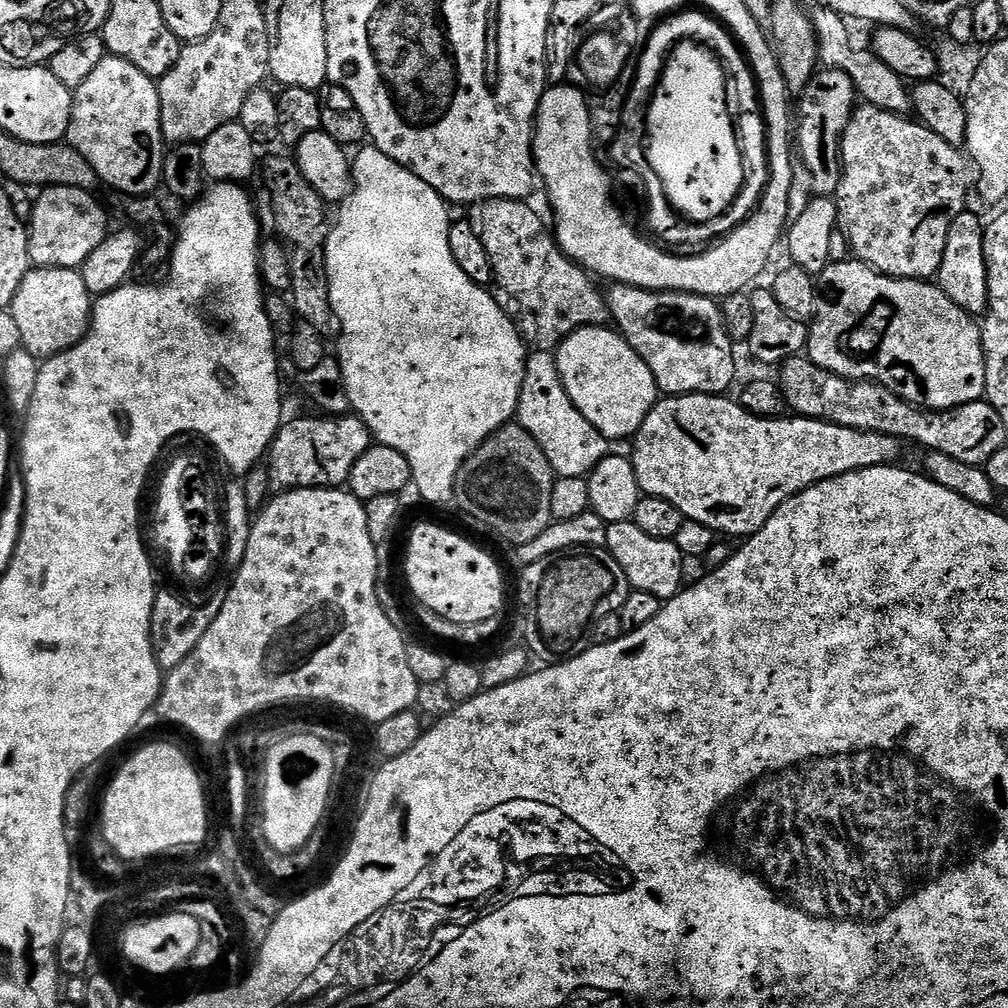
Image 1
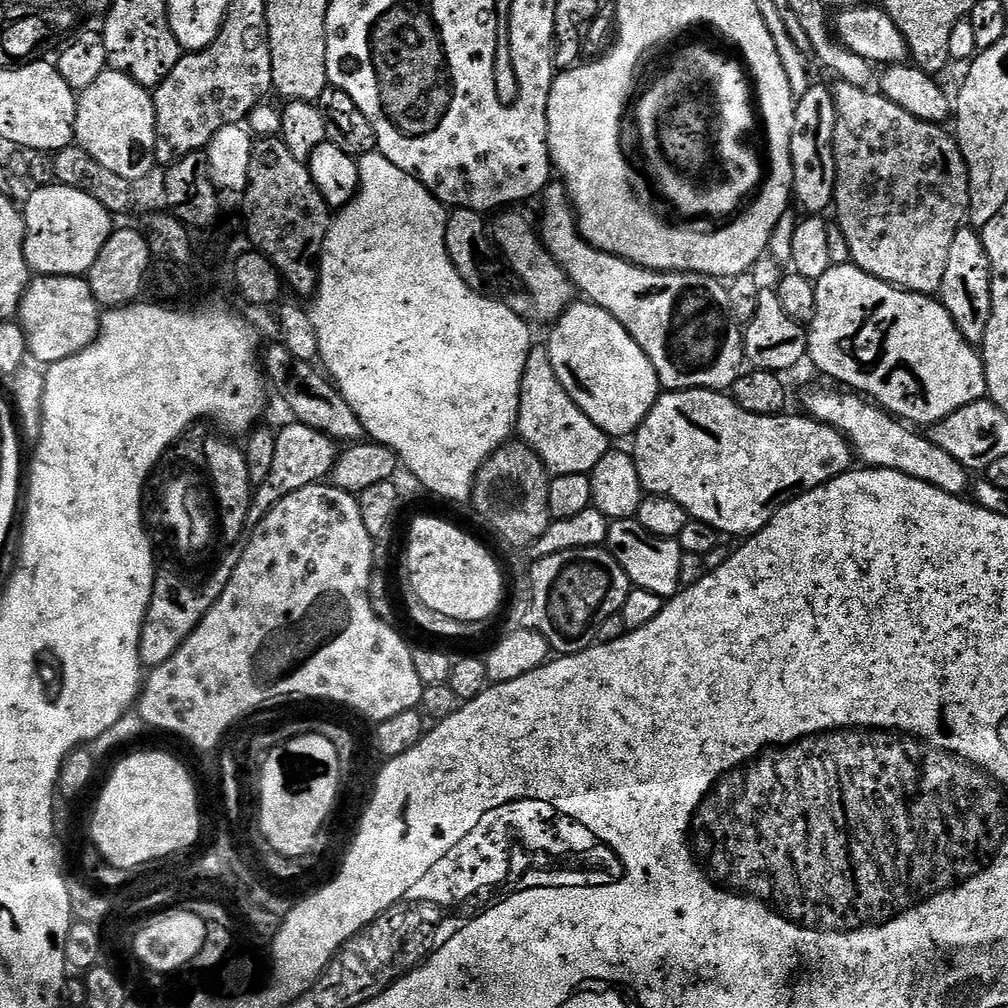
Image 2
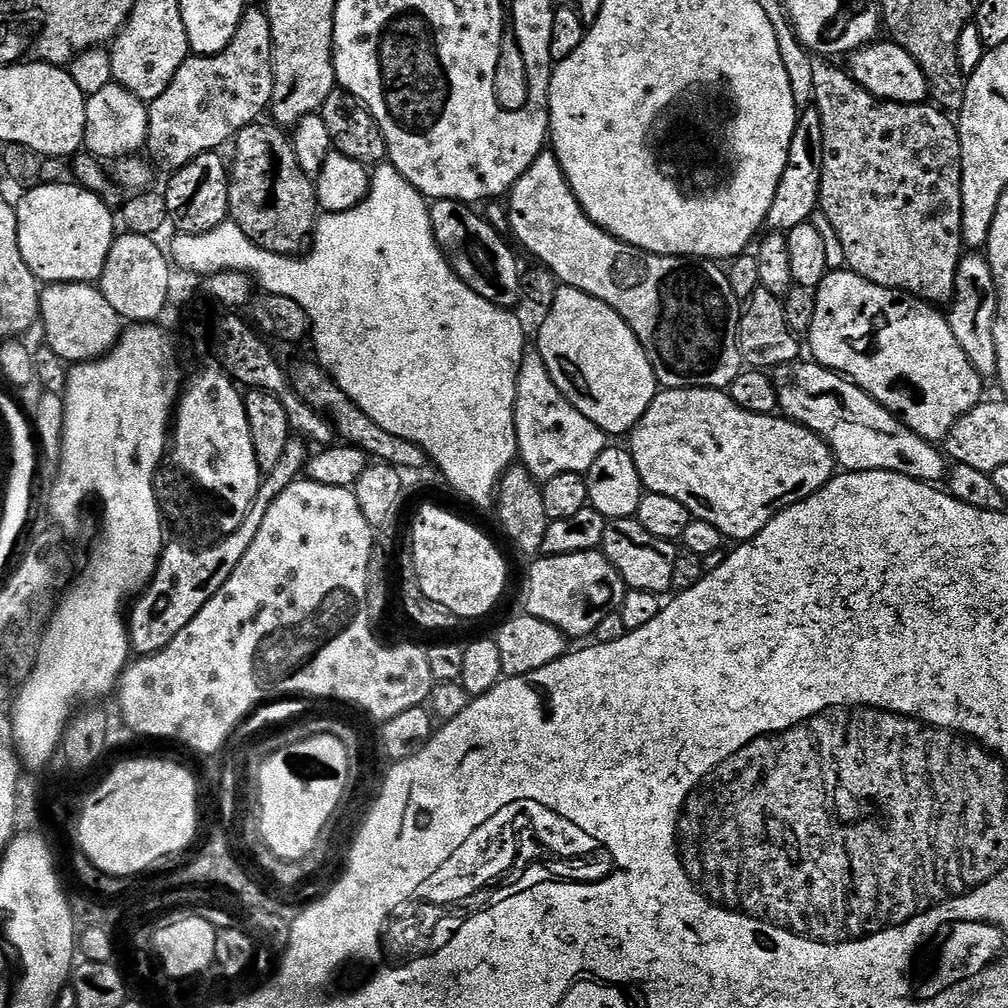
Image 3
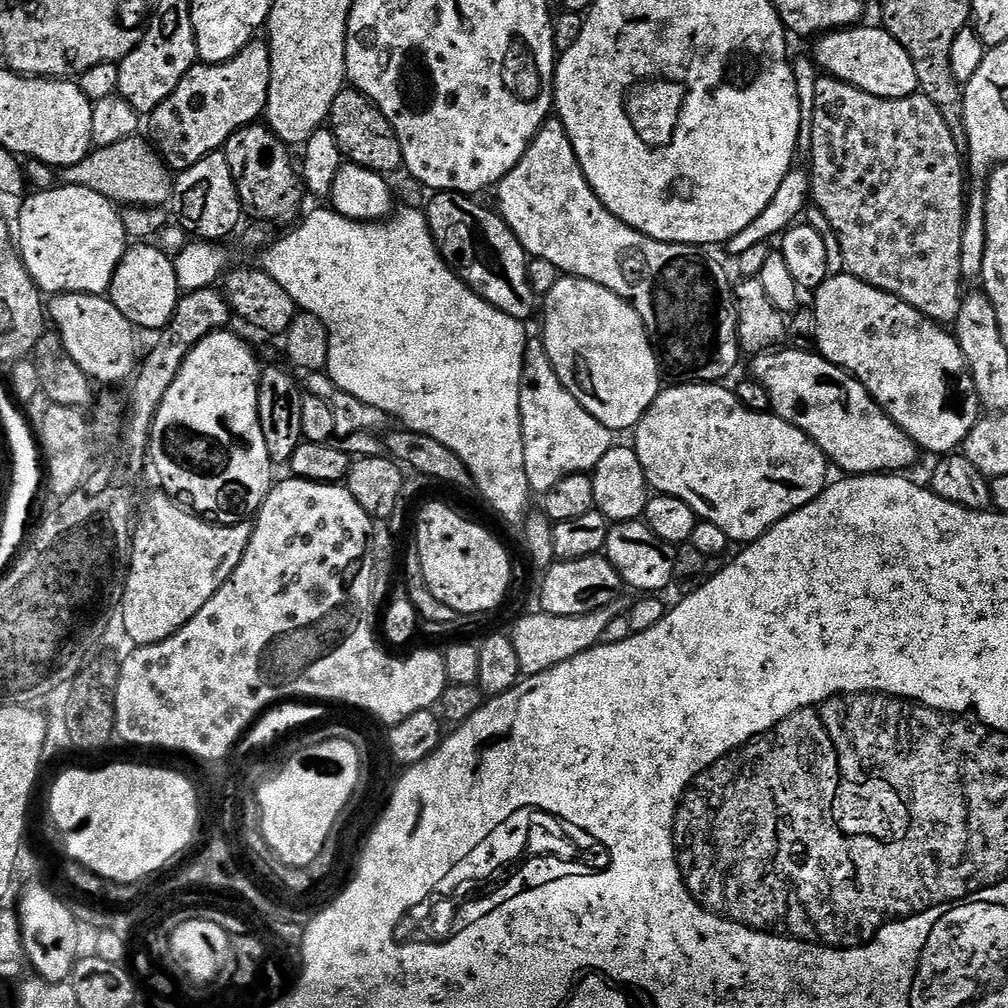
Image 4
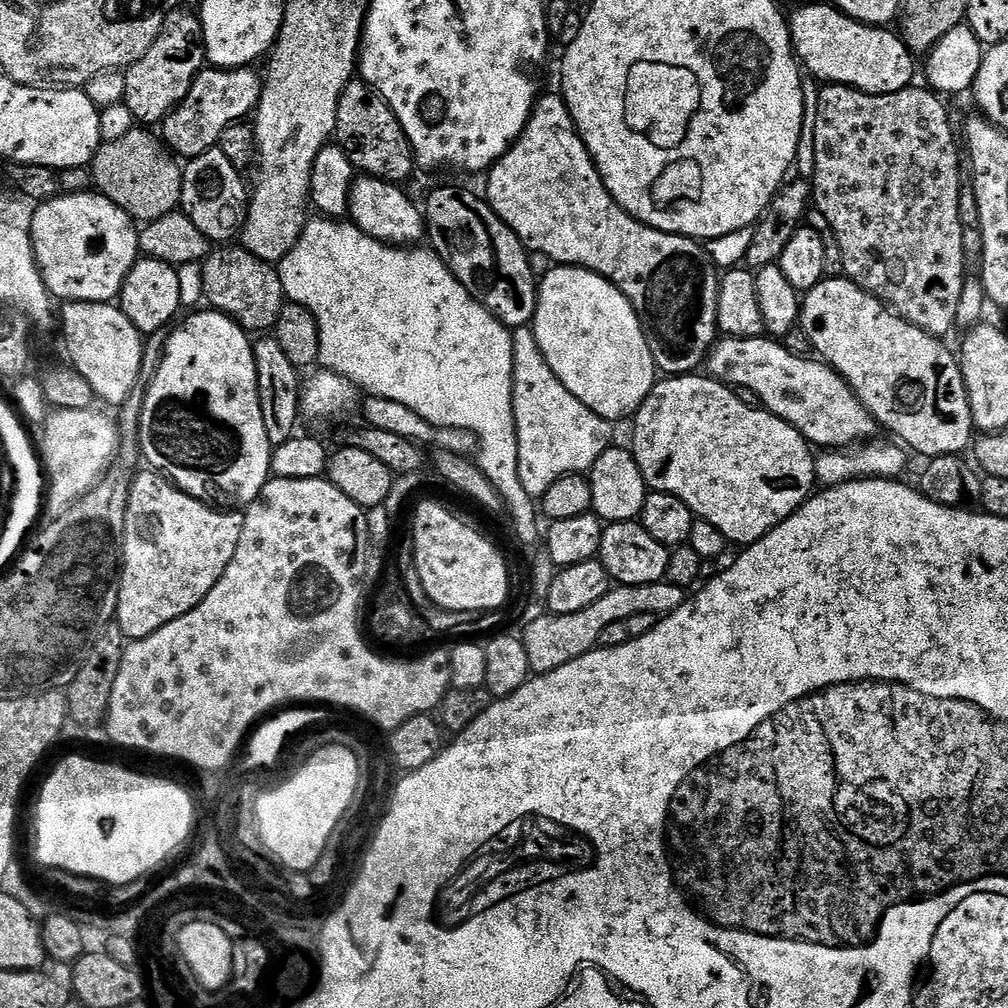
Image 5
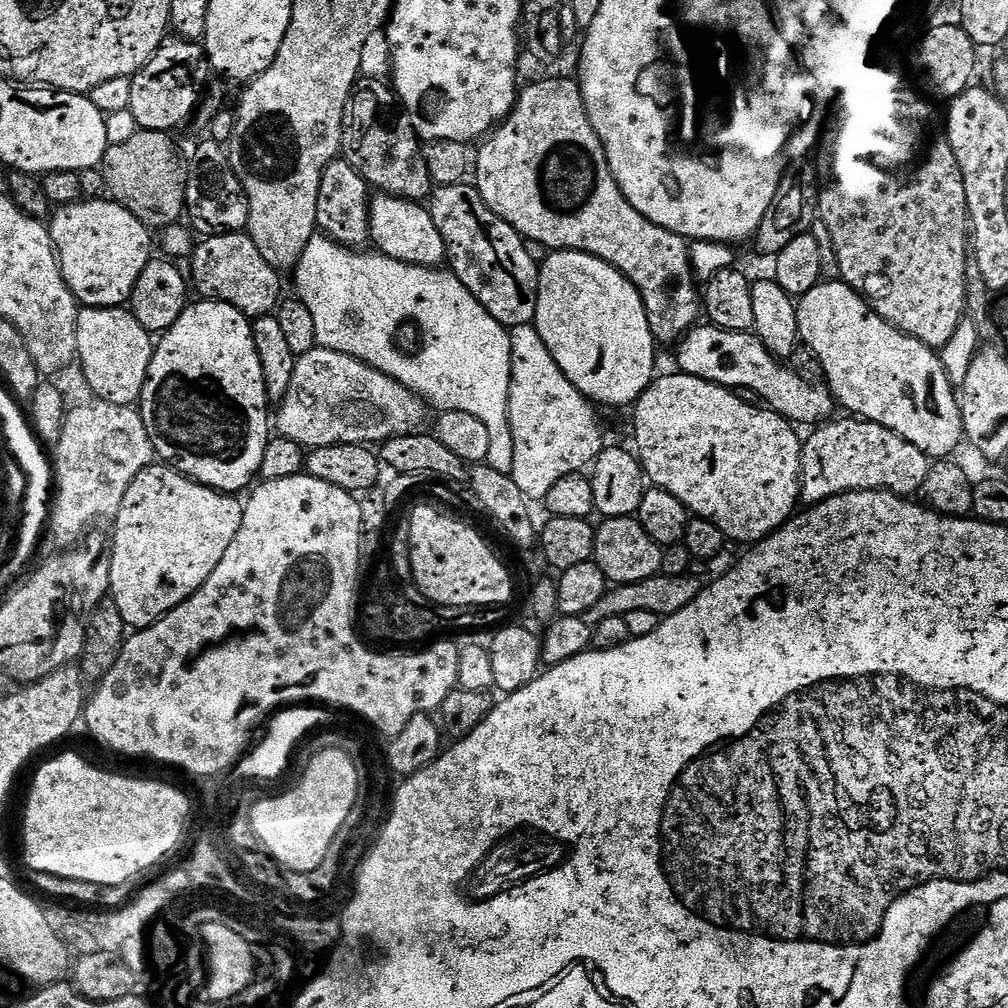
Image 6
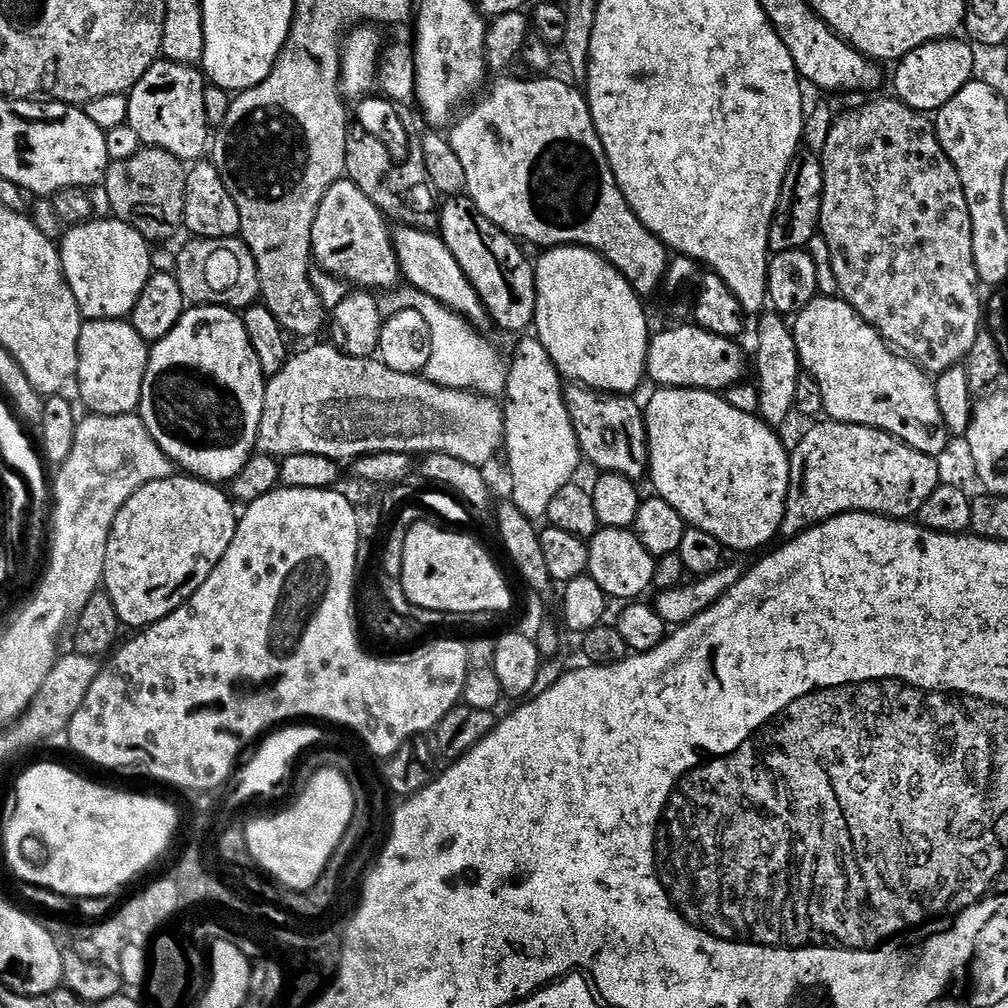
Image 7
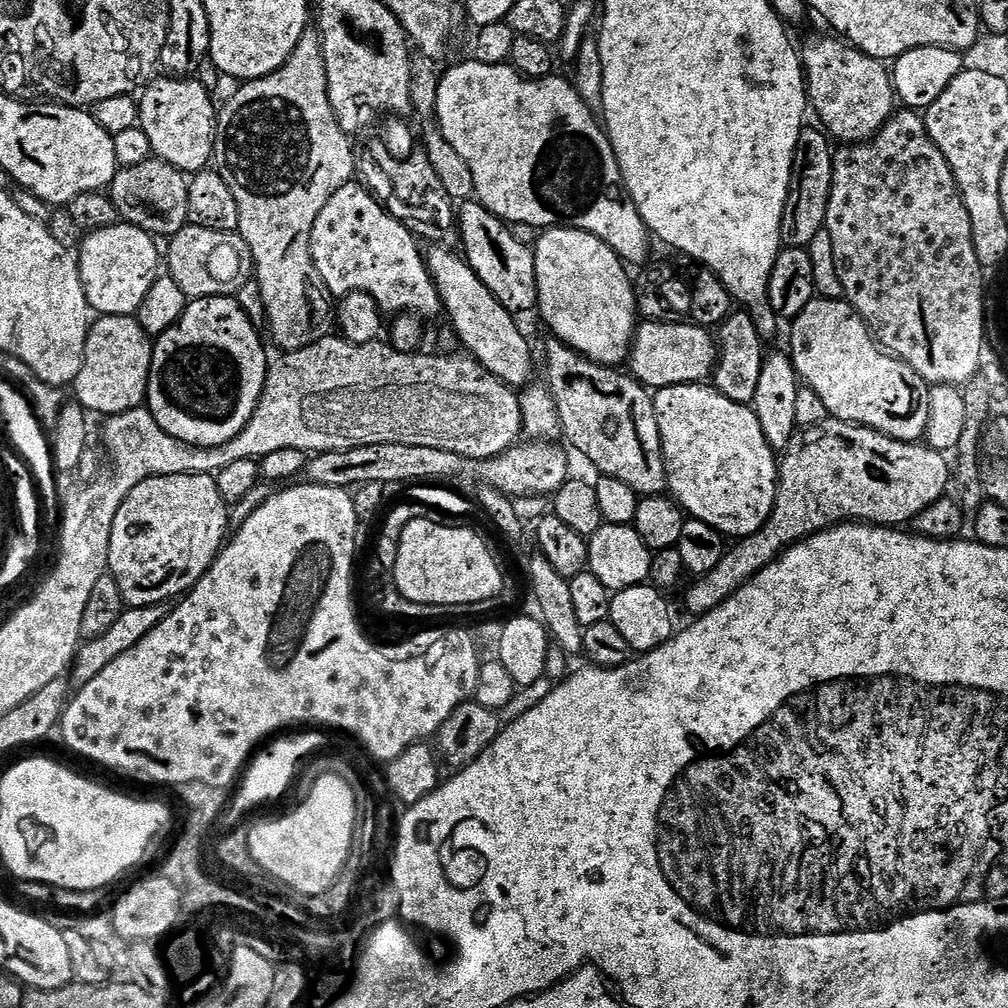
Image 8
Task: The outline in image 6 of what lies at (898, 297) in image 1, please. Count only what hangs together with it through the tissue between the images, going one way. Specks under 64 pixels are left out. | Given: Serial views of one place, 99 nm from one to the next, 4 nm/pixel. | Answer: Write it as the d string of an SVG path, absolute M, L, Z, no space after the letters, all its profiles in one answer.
M829 280L816 284L814 290L810 290L805 296L799 297L796 305L796 313L798 314L798 330L800 331L800 339L803 347L810 349L822 362L826 387L832 393L835 403L839 407L841 404L848 411L845 413L851 414L853 417L861 420L867 420L870 424L877 424L894 434L898 434L906 442L918 446L918 450L922 450L929 458L948 458L953 455L951 452L959 446L960 440L962 444L962 441L965 439L964 423L962 422L962 414L960 413L960 401L958 399L957 389L950 382L950 378L940 361L940 354L937 349L927 348L925 344L918 342L918 338L908 336L902 330L895 328L890 322L886 322L849 284L843 283L840 280Z

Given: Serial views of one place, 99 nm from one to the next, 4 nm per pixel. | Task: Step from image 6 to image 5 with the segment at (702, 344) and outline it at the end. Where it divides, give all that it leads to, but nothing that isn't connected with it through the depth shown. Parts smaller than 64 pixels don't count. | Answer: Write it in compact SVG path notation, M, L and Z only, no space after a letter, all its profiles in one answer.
M764 336L750 340L721 339L708 353L706 372L721 384L758 394L767 411L797 428L817 449L843 450L860 446L871 441L875 437L872 435L878 432L876 420L831 366L816 358L798 358L775 339Z

